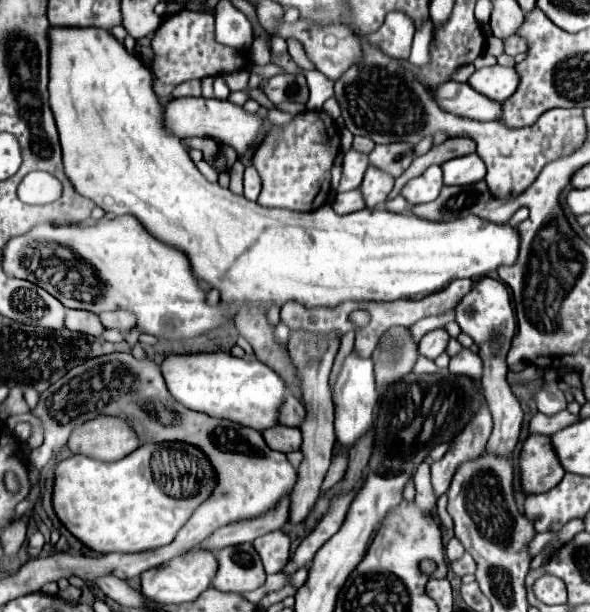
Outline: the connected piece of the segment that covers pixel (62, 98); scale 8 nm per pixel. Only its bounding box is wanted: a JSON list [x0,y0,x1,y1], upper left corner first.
[49,27,519,309]

